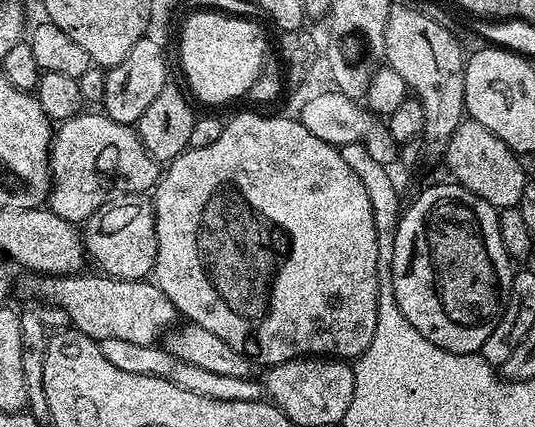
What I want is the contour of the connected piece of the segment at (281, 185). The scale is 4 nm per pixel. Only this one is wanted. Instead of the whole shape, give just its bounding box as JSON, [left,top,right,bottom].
[154,114,382,364]

